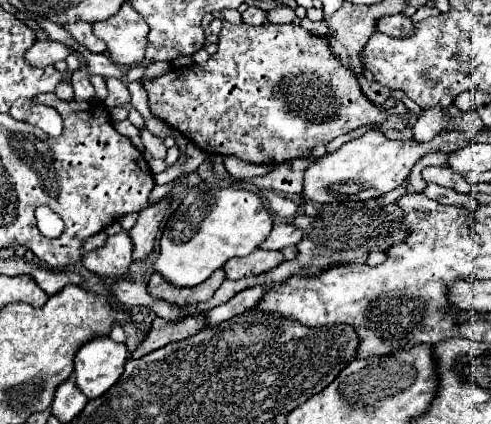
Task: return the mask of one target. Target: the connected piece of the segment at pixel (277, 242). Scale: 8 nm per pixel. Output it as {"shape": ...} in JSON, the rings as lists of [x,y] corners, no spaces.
{"shape":[[[275,225],[269,239],[261,243],[261,249],[283,249],[287,245],[297,245],[303,239],[303,229],[293,225]]]}

